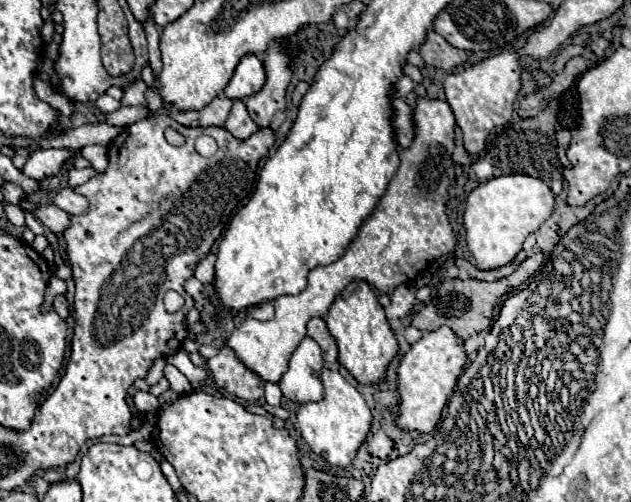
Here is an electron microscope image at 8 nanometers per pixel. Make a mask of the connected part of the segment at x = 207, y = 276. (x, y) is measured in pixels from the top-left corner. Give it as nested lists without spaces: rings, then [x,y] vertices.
[[[209,253],[195,269],[195,277],[201,281],[201,283],[213,283],[213,277],[215,277],[215,271],[213,271],[213,265],[215,265],[215,255]]]

